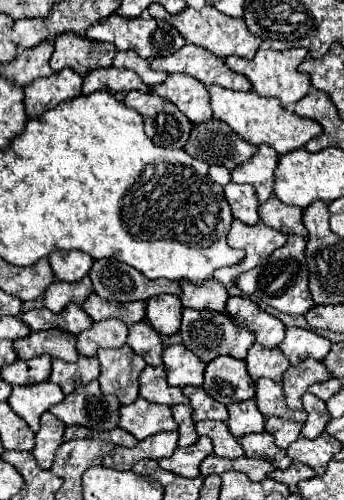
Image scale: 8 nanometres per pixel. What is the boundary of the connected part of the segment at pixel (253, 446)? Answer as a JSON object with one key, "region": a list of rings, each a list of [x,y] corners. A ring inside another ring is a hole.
{"region":[[[269,432],[247,434],[247,436],[243,436],[239,442],[241,442],[247,458],[265,458],[265,460],[269,460],[275,468],[279,468],[279,470],[285,470],[285,468],[291,464],[291,460],[287,458],[285,450],[281,450],[281,448],[271,440],[271,434],[269,434]]]}

